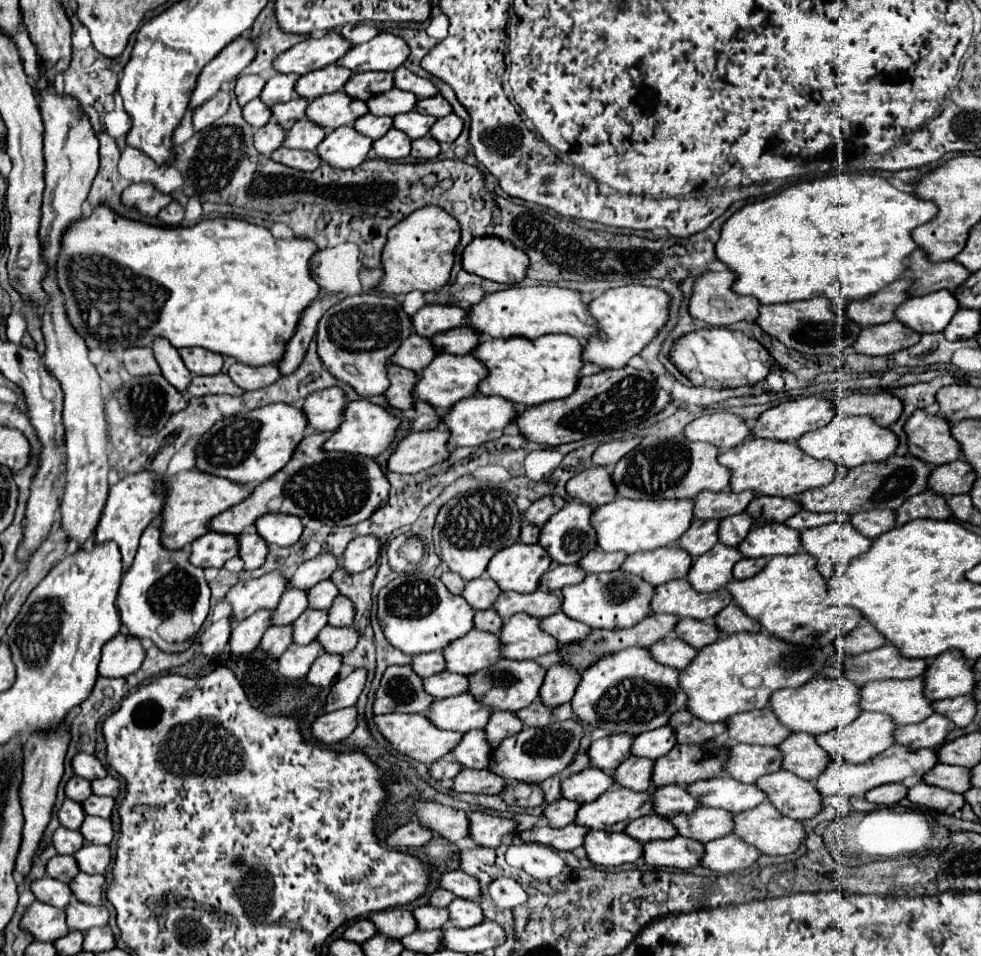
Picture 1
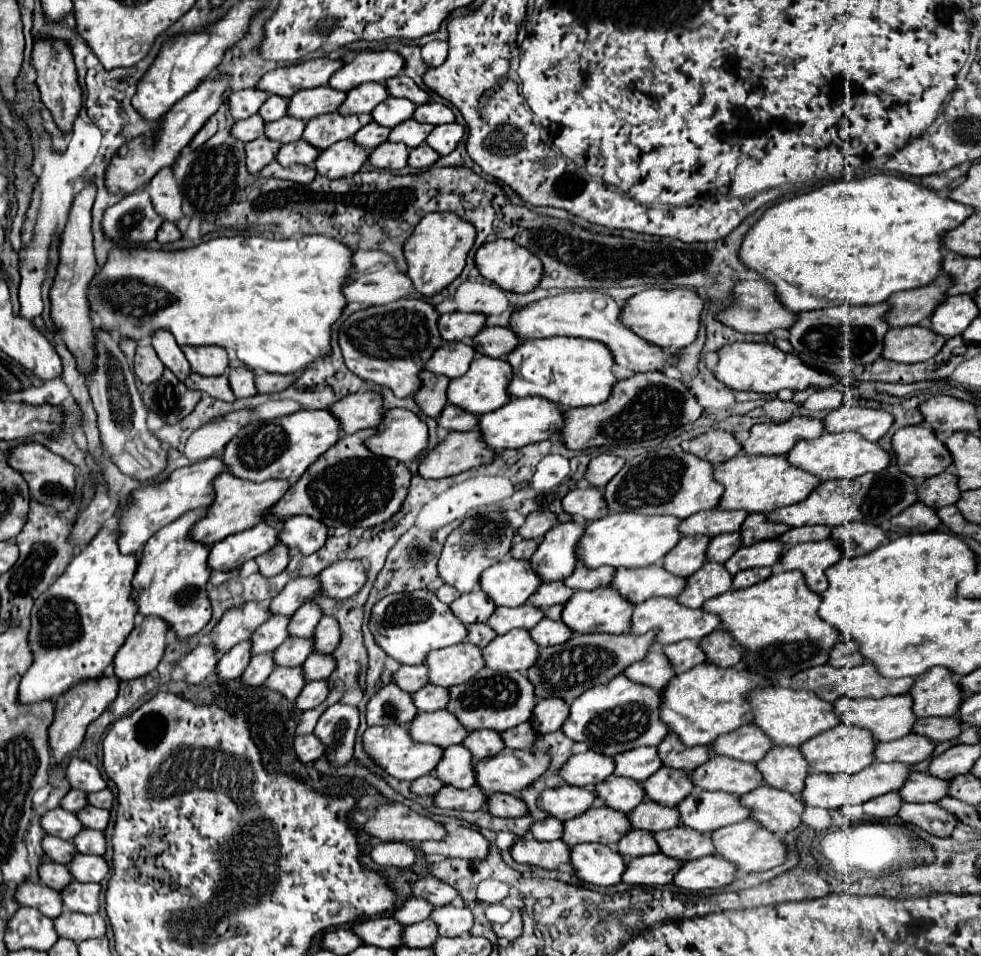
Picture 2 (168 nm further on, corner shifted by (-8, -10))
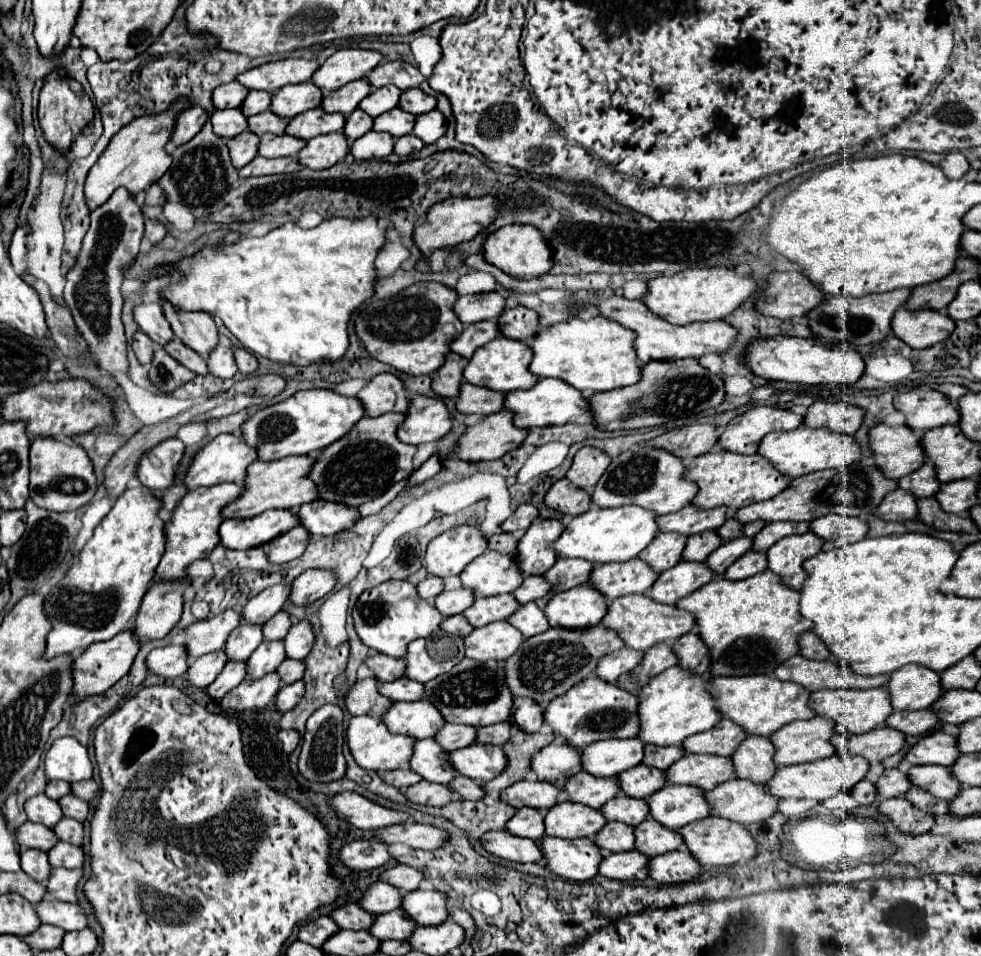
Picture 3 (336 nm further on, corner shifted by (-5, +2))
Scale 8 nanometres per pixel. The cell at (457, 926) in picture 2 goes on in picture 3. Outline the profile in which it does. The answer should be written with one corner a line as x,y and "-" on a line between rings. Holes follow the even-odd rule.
415,890
415,894
407,894
403,898
401,910
407,912
419,926
437,926
441,920
449,918
447,910
447,894
439,890
-
421,920
437,920
437,922
421,922

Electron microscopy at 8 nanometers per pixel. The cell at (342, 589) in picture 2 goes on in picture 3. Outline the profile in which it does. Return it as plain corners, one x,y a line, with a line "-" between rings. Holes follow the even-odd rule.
309,568
291,584
289,600
293,604
311,604
329,594
337,584
337,574
325,568

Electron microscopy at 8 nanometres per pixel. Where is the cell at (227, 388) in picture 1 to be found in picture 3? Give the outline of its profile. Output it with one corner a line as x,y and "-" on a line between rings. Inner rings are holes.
173,340
165,346
165,352
169,356
173,356
179,364
183,364
185,368
193,370
195,374
201,374
201,376
207,376
209,374
209,368
207,368
207,360
199,354
195,354
191,348
183,346
179,340

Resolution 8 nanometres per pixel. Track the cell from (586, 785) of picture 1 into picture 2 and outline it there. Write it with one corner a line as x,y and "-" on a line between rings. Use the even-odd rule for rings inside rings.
558,786
558,788
544,790
542,798
538,800
538,808
542,808
548,816
558,818
560,822
566,822
586,812
592,806
594,798
596,796
586,788

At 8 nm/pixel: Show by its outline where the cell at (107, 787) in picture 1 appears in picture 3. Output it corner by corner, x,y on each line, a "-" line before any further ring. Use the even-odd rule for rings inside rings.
85,780
85,782
73,782
71,792
83,800
93,800
99,794
99,786
95,780

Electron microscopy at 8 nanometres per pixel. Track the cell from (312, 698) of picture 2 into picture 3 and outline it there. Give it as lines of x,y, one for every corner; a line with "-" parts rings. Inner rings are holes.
299,680
295,684
289,684
289,686
283,686
283,690
279,690
279,694
275,698
277,710
287,712
287,710
295,708
297,702
303,698
303,694
305,694
305,682
303,680

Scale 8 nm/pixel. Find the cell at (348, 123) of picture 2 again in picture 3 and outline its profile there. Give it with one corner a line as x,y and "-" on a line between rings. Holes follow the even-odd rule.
315,108
315,110
307,110
307,112
291,118
291,122
287,126
287,134
303,138
303,140
311,140
321,134
341,132
343,126
345,126
343,114
337,114
337,112
329,114
323,108

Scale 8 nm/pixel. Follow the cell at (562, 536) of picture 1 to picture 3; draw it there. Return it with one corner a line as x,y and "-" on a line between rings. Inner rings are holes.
537,518
529,526
517,548
517,564
525,576
545,574
557,562
553,542
561,536
563,528
563,522
555,518

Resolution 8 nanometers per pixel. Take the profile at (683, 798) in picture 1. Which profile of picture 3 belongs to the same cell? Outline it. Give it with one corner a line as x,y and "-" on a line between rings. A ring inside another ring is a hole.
619,794
611,802
607,802
601,808
601,812
609,822
617,820
617,822
625,822
629,826
637,826
639,822
643,822
649,816
649,806
645,800
631,798
627,794

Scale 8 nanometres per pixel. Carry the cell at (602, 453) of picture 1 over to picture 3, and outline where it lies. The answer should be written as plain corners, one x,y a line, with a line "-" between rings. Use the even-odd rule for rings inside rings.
583,446
575,454
575,460
567,472
567,478
575,486
591,492
595,488
595,484
599,482
599,478
605,474
609,464
611,464
611,456
605,450
593,448
593,446

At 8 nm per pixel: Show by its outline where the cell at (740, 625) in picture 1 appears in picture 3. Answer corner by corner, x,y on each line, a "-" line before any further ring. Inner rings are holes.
687,632
683,638
675,642
675,652
679,656
679,666
703,674
711,666
711,652
707,650
707,644
701,640
699,632

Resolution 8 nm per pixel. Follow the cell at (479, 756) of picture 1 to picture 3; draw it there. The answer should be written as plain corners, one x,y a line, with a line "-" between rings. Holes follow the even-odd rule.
435,738
417,740
415,754
411,758
411,770
421,774
429,782
449,784
455,778
455,770
449,760
449,752
445,752

